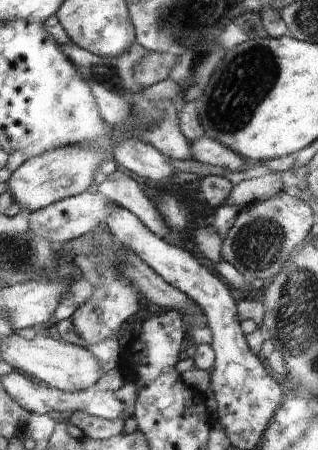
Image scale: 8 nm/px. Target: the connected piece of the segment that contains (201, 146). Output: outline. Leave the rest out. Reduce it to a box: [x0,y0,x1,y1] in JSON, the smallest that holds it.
[190,135,248,171]

